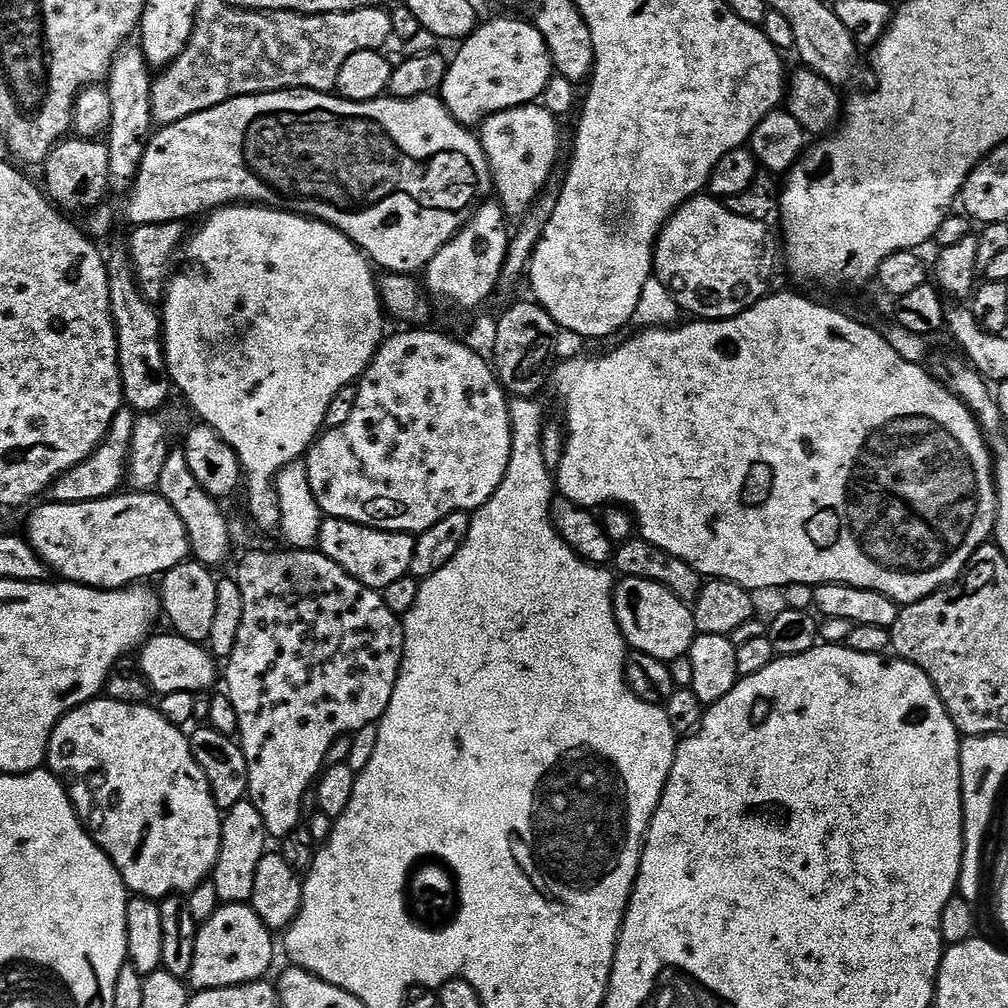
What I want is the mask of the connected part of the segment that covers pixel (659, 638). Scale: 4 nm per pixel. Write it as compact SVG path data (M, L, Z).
M626 576L615 585L614 595L616 621L624 632L629 649L650 654L650 658L658 658L665 662L691 653L692 643L698 635L692 608L685 601L679 600L669 588L665 588L657 580Z

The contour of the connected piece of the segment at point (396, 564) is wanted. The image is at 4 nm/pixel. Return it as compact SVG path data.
M328 518L321 526L318 548L358 582L368 588L383 590L390 582L398 582L398 578L411 573L415 545L416 536L407 532L384 532L381 528Z

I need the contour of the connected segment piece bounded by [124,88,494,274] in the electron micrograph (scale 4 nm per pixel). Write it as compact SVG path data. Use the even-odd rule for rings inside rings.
M291 88L288 92L274 93L263 92L257 96L239 96L233 100L228 100L224 104L214 106L210 110L202 110L198 114L194 114L190 118L182 118L173 124L163 125L148 141L146 146L146 154L142 158L142 166L136 180L133 182L130 191L127 193L128 205L125 206L124 212L128 215L129 225L139 226L142 224L161 224L162 222L170 222L171 220L187 221L187 216L200 216L217 209L226 208L230 204L250 203L257 206L267 206L269 208L283 208L286 212L298 212L302 216L306 216L306 208L310 208L310 198L318 200L322 198L322 204L338 204L338 206L348 206L348 208L356 208L358 204L370 204L370 202L382 202L382 198L390 192L390 184L392 184L392 176L388 178L388 190L382 190L380 184L384 184L384 160L390 162L402 162L402 166L398 168L398 188L406 186L406 188L426 188L426 204L414 204L416 212L414 212L414 220L410 222L398 222L398 236L382 236L376 238L374 244L364 244L360 247L361 251L367 256L377 269L385 268L383 271L388 274L416 274L427 269L429 262L434 258L434 254L438 254L438 250L442 250L442 246L446 242L450 242L453 236L468 223L469 217L472 215L477 205L478 194L483 189L491 191L494 183L491 174L491 168L488 162L488 156L484 152L480 139L475 131L472 131L467 125L458 123L452 112L440 99L439 95L429 94L426 96L415 96L409 100L400 100L398 97L388 94L378 100L345 100L336 94L327 92L311 92L308 88ZM426 174L426 180L430 180L428 184L420 184L420 182L410 182L410 178L416 180Z

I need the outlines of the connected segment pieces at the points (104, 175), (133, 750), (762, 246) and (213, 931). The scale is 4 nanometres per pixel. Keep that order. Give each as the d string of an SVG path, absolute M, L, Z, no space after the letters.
M65 138L61 140L44 161L42 171L44 171L44 180L48 183L47 195L64 210L69 210L68 208L99 209L103 205L100 203L103 202L104 195L110 192L108 182L110 178L110 150L107 143L100 138Z
M97 698L88 704L79 704L73 712L65 714L56 723L56 729L53 730L48 743L47 767L55 772L66 785L68 795L71 796L72 803L76 806L76 815L80 817L84 827L91 832L96 845L112 859L129 893L146 896L157 902L163 900L165 896L190 894L197 886L205 883L216 870L222 842L222 826L224 825L222 809L214 802L210 782L206 778L202 766L198 766L192 753L192 741L186 732L184 736L184 732L183 727L171 724L160 711L148 704L127 704L117 700Z
M708 194L693 196L669 218L668 225L656 239L654 272L661 283L678 294L679 307L701 320L719 320L741 316L748 308L769 295L768 283L776 272L776 240L765 221L751 216L740 216L728 209L727 203Z
M251 903L224 904L217 908L214 915L196 929L191 987L205 992L211 988L233 988L264 980L276 956L272 936L273 929L267 928L262 918L258 918Z

